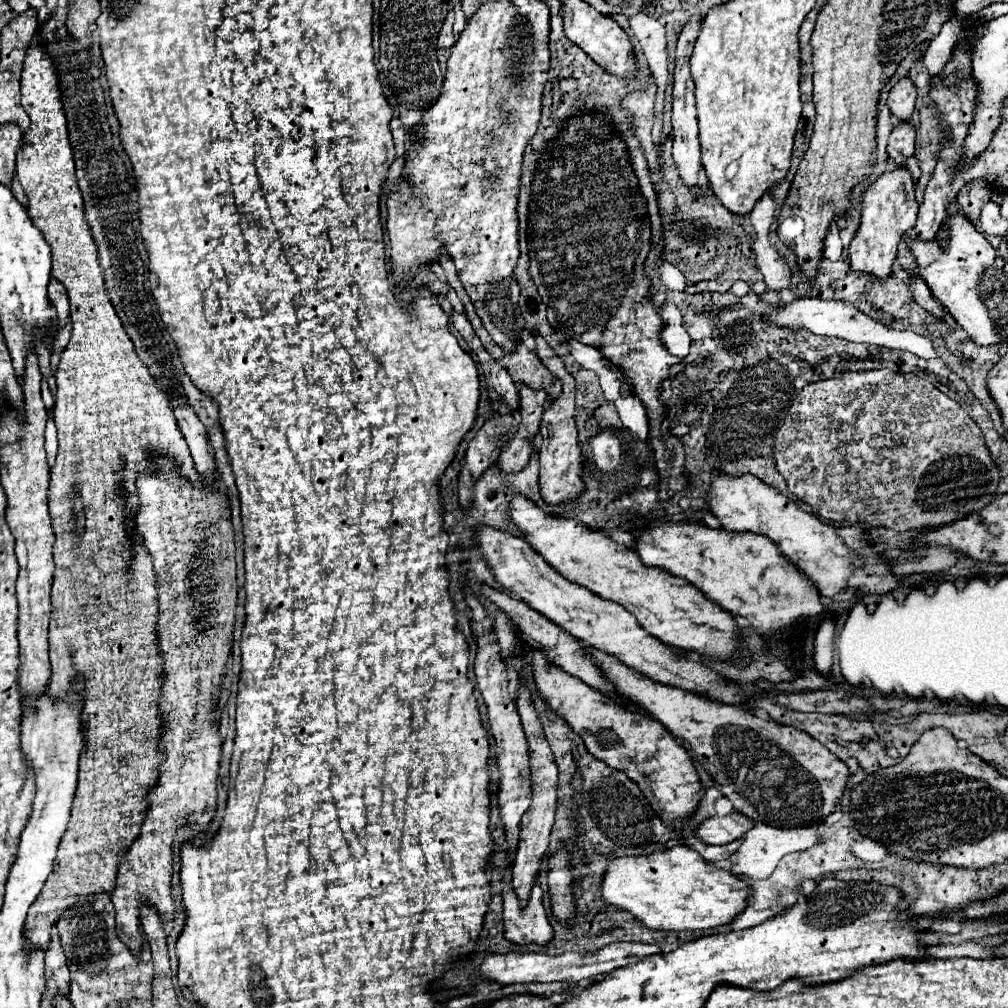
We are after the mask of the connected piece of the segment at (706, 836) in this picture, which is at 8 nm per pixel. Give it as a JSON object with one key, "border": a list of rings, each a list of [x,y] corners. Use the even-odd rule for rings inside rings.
{"border":[[[732,811],[724,817],[708,817],[694,829],[694,837],[710,845],[726,845],[734,839],[740,839],[748,829],[754,827],[754,821],[738,811]]]}

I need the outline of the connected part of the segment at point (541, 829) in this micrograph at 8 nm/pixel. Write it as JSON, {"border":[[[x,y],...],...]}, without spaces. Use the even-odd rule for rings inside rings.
{"border":[[[518,683],[518,713],[522,719],[522,727],[528,739],[528,753],[530,753],[530,779],[532,779],[532,803],[530,809],[526,811],[522,823],[520,823],[520,839],[518,839],[518,849],[516,849],[516,857],[514,857],[514,865],[512,865],[512,887],[520,899],[520,903],[528,901],[534,877],[540,873],[540,859],[544,857],[546,849],[548,849],[548,839],[550,839],[550,831],[554,825],[554,811],[556,811],[556,783],[558,783],[558,769],[550,751],[550,745],[544,737],[542,725],[538,721],[538,715],[532,707],[530,701],[530,693],[524,687],[524,683]]]}

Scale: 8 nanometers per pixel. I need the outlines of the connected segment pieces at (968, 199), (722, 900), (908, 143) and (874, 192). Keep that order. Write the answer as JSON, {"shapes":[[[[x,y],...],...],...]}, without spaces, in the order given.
{"shapes":[[[[976,179],[976,181],[966,183],[960,189],[960,193],[958,193],[958,205],[964,211],[964,215],[972,223],[976,223],[976,219],[980,215],[980,209],[990,199],[990,195],[992,195],[992,189],[988,187],[988,183],[982,181],[982,179]]],[[[674,845],[652,855],[612,857],[602,875],[600,897],[608,905],[628,911],[648,929],[698,931],[732,923],[746,907],[748,885],[730,871],[706,863],[694,849]]],[[[900,121],[888,139],[888,157],[894,159],[896,165],[904,165],[908,157],[914,155],[914,127],[910,121]]],[[[892,165],[892,169],[884,171],[874,183],[870,183],[862,195],[860,225],[848,247],[852,269],[874,273],[880,279],[886,279],[892,273],[892,265],[902,235],[916,225],[916,213],[918,213],[918,203],[914,199],[912,175],[908,167]]]]}

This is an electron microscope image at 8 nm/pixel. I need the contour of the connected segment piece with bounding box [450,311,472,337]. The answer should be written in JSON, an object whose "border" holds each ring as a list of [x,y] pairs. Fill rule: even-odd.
{"border":[[[452,311],[452,315],[450,315],[450,319],[452,319],[452,323],[454,323],[454,327],[466,337],[466,335],[472,335],[472,327],[470,327],[470,323],[468,323],[468,319],[466,319],[466,315],[460,315],[460,313],[456,313],[456,311]]]}

